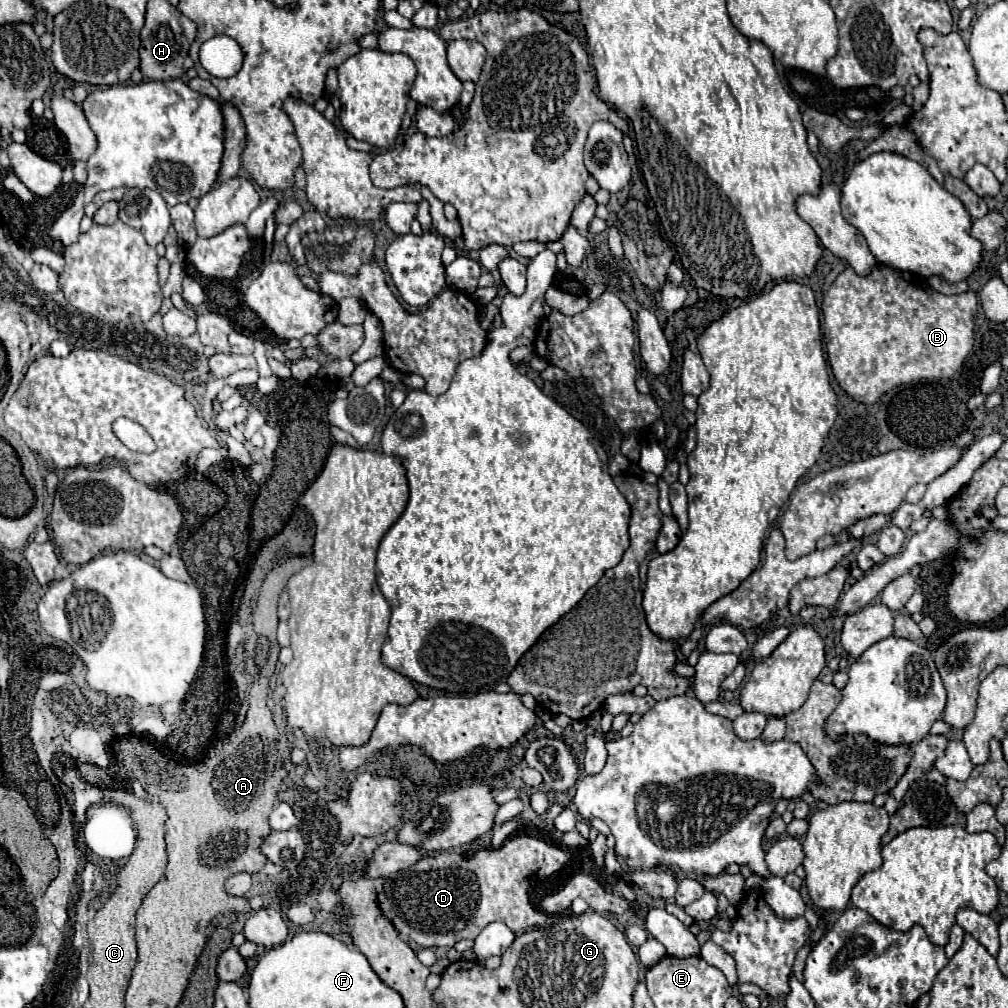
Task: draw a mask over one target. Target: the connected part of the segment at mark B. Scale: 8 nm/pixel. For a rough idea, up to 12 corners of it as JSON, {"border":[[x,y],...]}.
{"border":[[889,266],[823,296],[833,376],[857,402],[949,378],[975,292]]}

